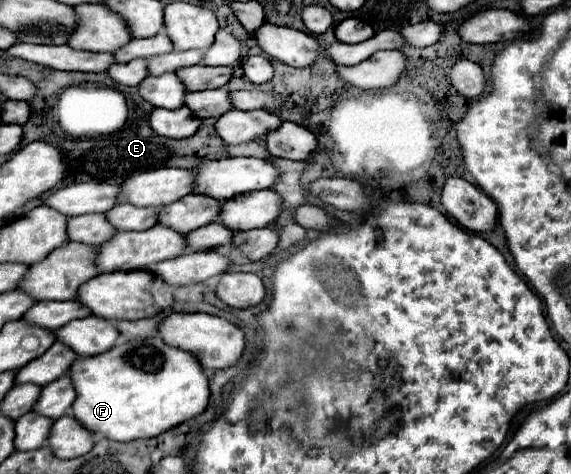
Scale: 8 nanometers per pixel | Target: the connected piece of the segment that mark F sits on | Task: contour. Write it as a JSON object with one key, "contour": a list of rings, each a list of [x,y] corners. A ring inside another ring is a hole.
{"contour":[[[159,336],[145,338],[145,340],[131,340],[125,344],[117,344],[111,350],[89,356],[77,358],[69,368],[69,378],[77,392],[77,398],[71,406],[71,416],[83,424],[93,434],[103,434],[109,440],[117,442],[131,442],[137,438],[153,438],[169,428],[201,414],[209,402],[209,380],[203,374],[203,368],[195,362],[195,356],[181,352],[179,348],[167,346]]]}

